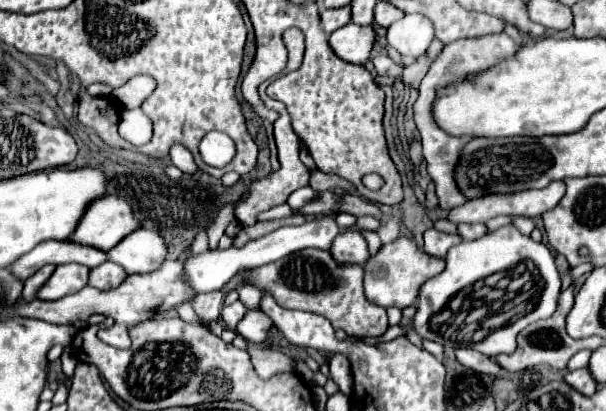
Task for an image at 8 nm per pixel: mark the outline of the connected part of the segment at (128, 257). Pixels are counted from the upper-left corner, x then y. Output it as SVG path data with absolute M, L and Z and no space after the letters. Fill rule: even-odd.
M137 229L109 251L109 259L127 273L151 273L167 257L163 235L153 229Z

